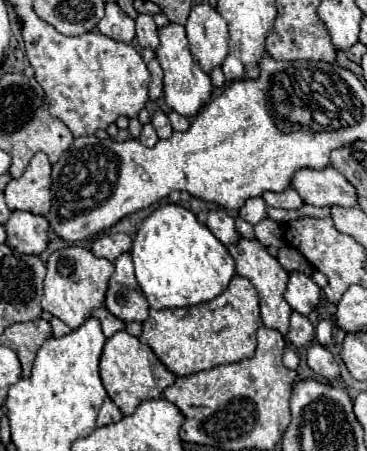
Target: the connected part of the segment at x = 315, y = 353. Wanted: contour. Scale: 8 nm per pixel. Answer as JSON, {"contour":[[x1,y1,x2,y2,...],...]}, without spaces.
{"contour":[[314,342,308,348,308,366,318,376,322,376,326,380,336,380,340,376,340,370,338,370,338,364,336,364,334,356,324,346,320,346,318,342]]}

